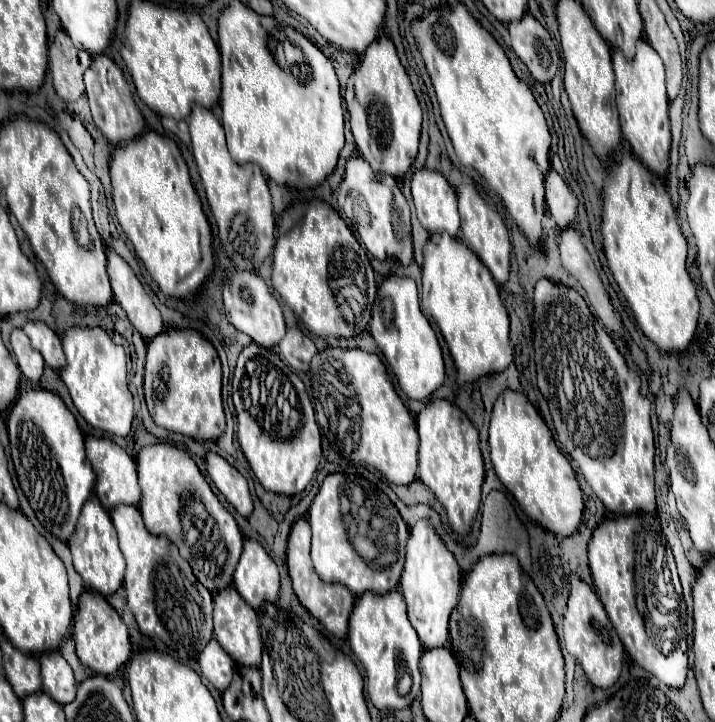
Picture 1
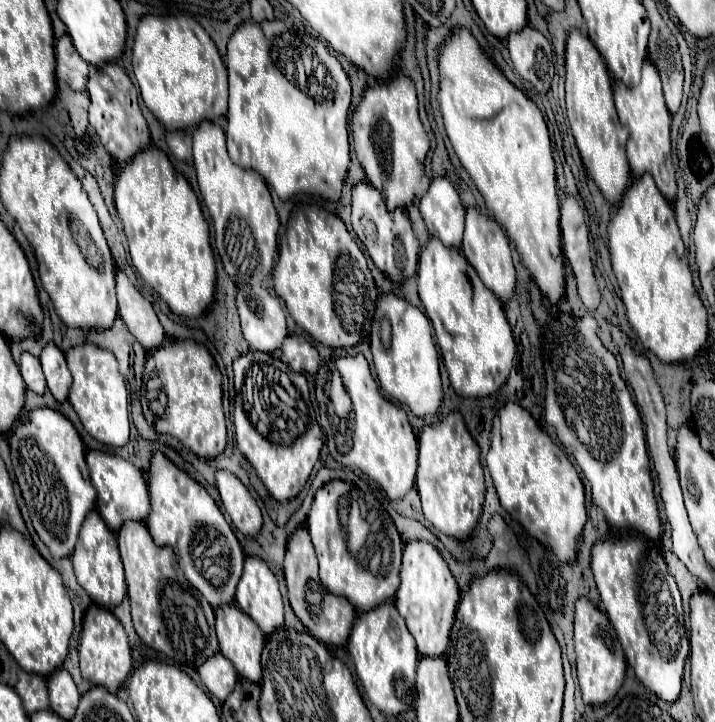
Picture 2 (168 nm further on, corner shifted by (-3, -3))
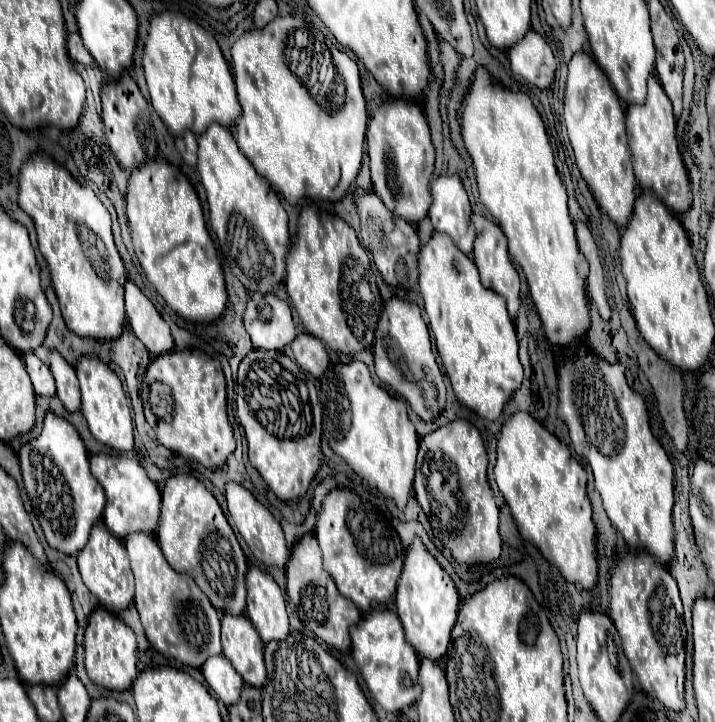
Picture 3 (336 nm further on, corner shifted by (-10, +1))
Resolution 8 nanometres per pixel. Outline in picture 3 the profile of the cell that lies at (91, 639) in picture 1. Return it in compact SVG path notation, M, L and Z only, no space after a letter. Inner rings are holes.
M96 608L88 620L86 636L84 636L84 664L90 680L98 686L110 690L126 690L132 686L138 674L138 654L136 654L136 636L134 632L112 612L104 608Z

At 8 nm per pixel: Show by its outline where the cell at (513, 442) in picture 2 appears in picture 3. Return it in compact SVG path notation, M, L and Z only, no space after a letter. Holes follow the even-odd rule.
M528 412L512 414L498 436L498 460L494 468L496 484L510 506L510 512L520 528L520 534L534 542L544 558L558 566L568 582L578 584L586 590L596 586L596 528L592 522L592 508L586 496L586 470L572 456L570 448L562 444L554 434L550 434L538 420L534 420Z

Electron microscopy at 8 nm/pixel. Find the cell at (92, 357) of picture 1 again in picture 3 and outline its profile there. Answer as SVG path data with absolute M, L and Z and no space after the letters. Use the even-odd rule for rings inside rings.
M82 356L76 364L76 374L82 390L82 414L90 432L102 444L120 452L128 452L134 446L134 424L120 378L98 356Z

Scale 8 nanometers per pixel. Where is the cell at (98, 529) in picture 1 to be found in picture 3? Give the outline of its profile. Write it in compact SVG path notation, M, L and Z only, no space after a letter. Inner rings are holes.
M102 520L94 524L88 544L78 552L76 558L78 558L78 568L84 584L106 610L118 614L124 608L128 608L128 604L134 600L134 574L130 568L130 560L128 560L124 542L120 538L114 538L114 534L106 530L106 524Z

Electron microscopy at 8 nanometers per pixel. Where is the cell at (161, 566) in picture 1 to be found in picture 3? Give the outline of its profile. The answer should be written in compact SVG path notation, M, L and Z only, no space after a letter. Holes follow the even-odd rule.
M146 532L130 534L124 540L130 550L130 564L136 578L134 604L140 612L142 626L150 644L164 656L176 658L182 664L200 668L210 656L220 654L220 618L206 594L186 574L176 572L164 558L156 538Z

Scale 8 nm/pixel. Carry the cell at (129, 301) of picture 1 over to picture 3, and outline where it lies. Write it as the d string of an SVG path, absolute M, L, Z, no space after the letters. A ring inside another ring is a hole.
M128 280L124 288L126 288L126 316L136 338L148 348L152 356L170 352L174 348L170 326L164 322L154 304L142 294L142 290L132 280Z

